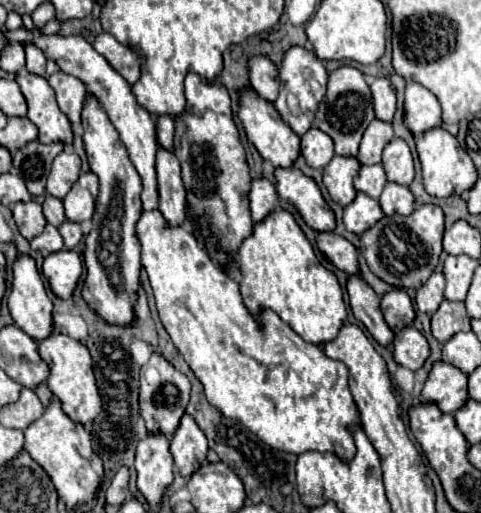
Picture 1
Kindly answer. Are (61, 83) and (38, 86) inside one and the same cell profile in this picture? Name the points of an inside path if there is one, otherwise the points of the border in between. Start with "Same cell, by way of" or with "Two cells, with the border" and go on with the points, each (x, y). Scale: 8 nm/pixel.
Two cells, with the border (48, 80), (50, 87), (55, 92), (58, 107), (60, 107), (61, 112), (65, 113), (65, 116), (68, 116), (72, 124)

